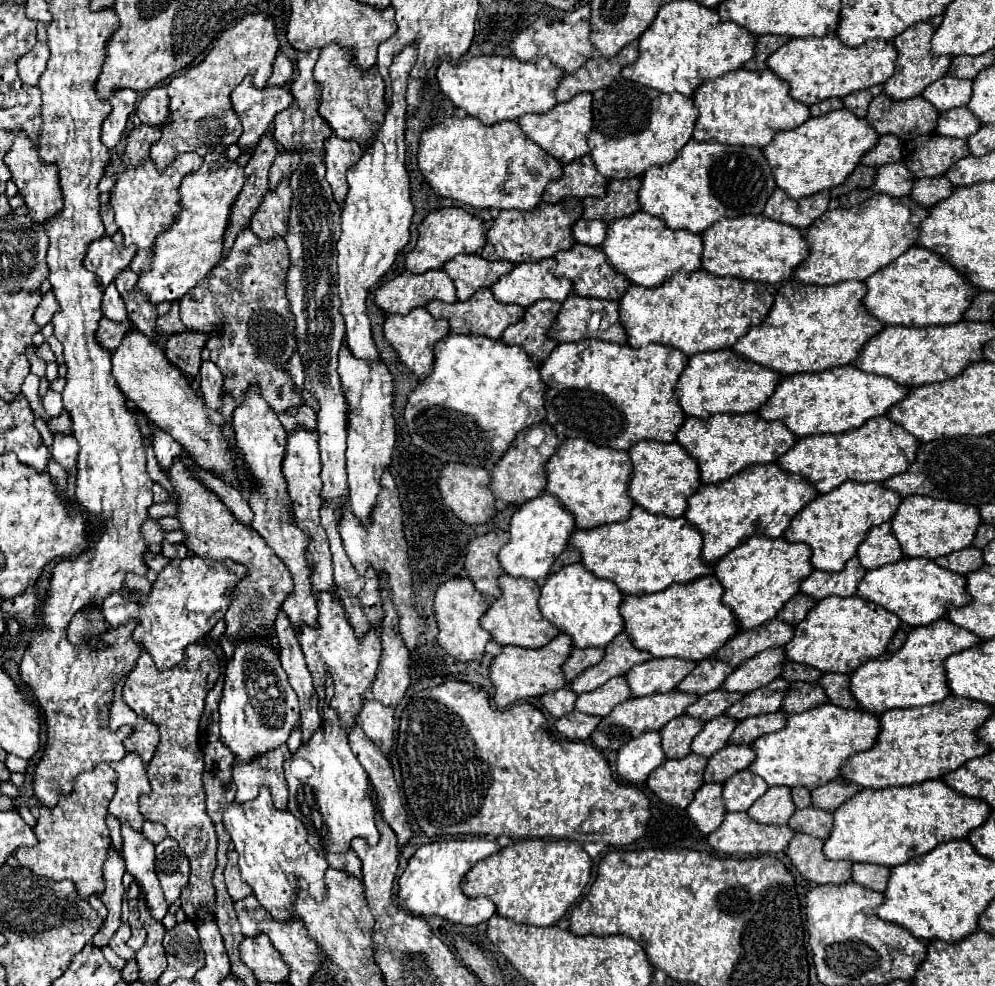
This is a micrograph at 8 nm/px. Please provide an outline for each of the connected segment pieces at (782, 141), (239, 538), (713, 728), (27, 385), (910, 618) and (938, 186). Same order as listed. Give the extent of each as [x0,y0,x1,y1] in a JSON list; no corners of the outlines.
[[762,109,880,199],[168,459,292,643],[692,715,740,757],[22,373,50,423],[858,559,972,627],[910,177,954,207]]

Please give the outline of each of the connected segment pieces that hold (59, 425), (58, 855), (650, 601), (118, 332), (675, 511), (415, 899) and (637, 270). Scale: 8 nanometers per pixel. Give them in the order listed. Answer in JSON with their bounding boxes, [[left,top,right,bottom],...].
[[48,411,72,433],[16,763,116,897],[620,575,740,661],[98,319,132,349],[628,441,700,517],[398,839,502,925],[602,211,702,287]]

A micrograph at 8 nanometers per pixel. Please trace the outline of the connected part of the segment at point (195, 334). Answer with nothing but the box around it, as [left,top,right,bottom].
[164,329,208,377]

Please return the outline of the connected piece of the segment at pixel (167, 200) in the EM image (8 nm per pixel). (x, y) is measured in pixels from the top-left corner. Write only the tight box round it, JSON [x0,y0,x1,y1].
[110,153,202,275]

